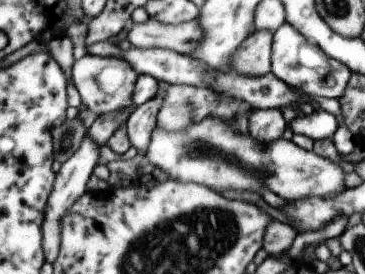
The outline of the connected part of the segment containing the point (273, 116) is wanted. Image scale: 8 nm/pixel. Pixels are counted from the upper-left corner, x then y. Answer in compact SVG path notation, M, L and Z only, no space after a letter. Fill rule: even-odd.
M254 108L248 112L248 135L256 142L268 143L278 139L288 124L276 108Z

